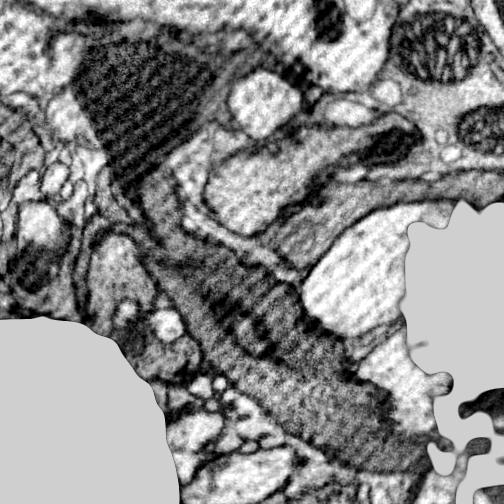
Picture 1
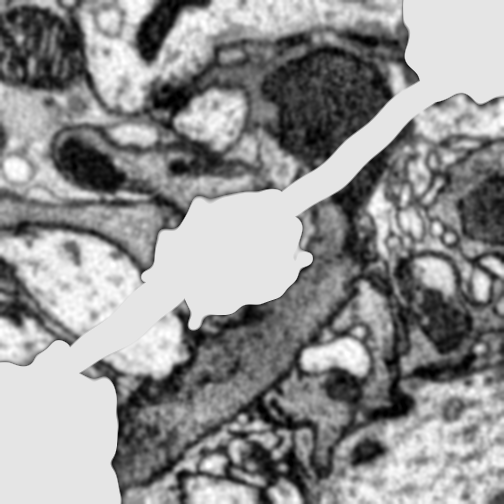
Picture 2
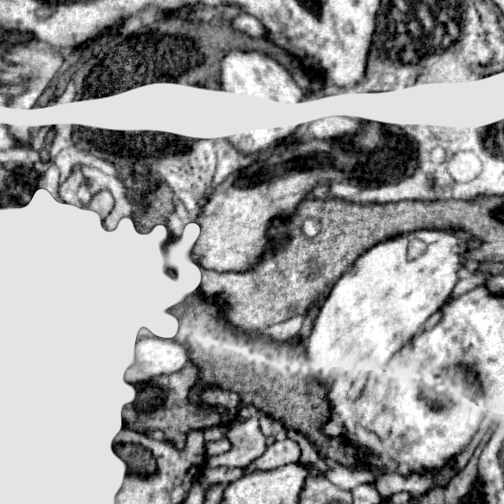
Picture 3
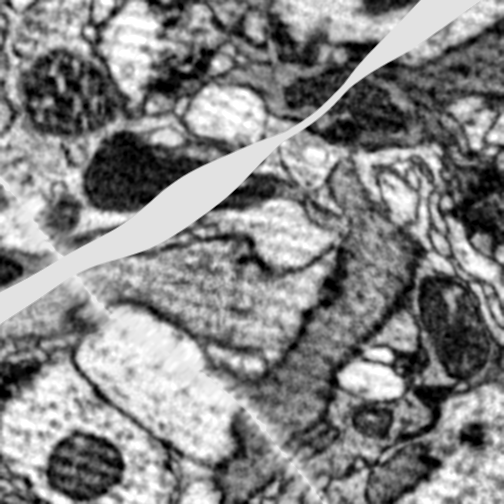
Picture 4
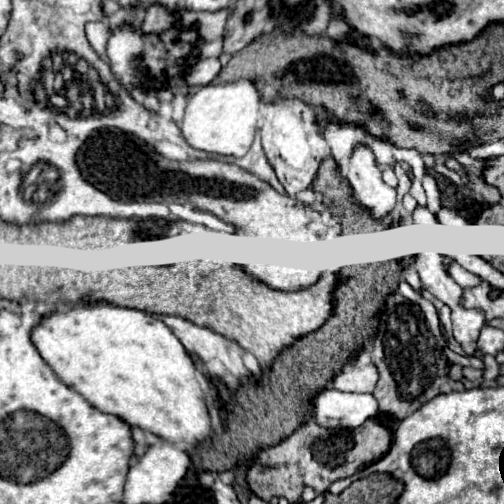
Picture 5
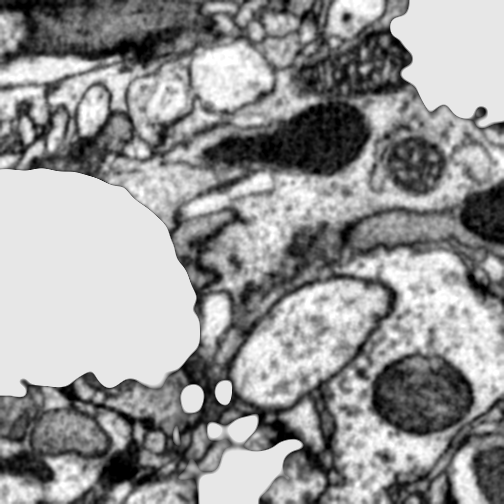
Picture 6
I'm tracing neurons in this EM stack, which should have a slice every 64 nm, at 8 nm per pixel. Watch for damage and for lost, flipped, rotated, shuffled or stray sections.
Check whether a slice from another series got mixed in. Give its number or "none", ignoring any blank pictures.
none

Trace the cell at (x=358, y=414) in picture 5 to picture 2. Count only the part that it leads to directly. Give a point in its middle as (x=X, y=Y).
(x=346, y=354)

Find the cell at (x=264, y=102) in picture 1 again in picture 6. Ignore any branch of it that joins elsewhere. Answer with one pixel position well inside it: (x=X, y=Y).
(x=223, y=77)

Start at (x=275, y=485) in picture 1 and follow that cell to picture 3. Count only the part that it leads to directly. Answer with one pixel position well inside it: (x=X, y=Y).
(x=255, y=498)

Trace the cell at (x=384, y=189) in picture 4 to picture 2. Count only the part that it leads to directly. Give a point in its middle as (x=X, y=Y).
(x=409, y=218)

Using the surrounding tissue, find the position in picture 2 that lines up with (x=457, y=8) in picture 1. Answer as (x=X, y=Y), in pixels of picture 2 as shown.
(x=2, y=0)

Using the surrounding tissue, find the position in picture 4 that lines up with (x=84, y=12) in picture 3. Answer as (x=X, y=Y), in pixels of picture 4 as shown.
(x=380, y=25)

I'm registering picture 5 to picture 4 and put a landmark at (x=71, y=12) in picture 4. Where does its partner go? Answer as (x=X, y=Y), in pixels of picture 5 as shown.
(x=75, y=6)

